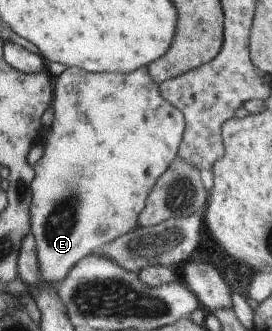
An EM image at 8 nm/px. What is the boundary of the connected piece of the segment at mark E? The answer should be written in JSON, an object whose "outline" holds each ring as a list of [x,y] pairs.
{"outline":[[[143,66],[130,74],[90,72],[67,67],[55,78],[55,119],[43,156],[35,163],[30,209],[31,233],[37,240],[40,274],[45,284],[64,280],[89,254],[101,253],[116,239],[139,227],[139,218],[158,183],[177,159],[186,133],[186,115],[171,105]]]}

